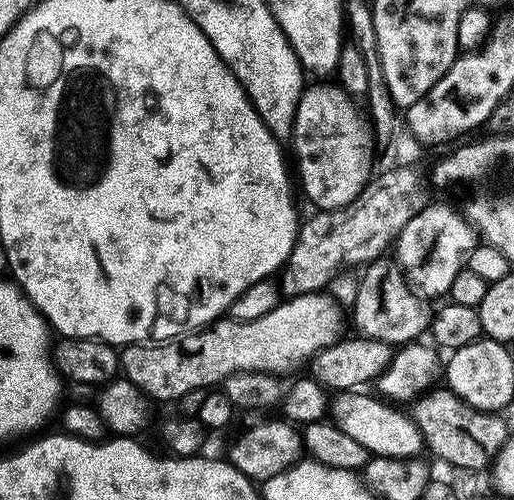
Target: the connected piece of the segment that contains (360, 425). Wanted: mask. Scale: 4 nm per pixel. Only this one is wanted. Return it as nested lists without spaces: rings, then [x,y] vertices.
[[[339,391],[330,398],[329,417],[333,424],[345,431],[345,435],[357,439],[357,443],[362,443],[376,457],[416,457],[422,454],[425,449],[423,437],[414,424],[382,405],[378,396],[370,397],[363,392],[367,391]]]

